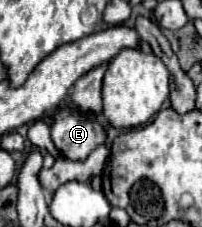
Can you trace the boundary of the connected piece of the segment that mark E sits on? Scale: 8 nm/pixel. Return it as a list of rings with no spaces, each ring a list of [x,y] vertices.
[[[63,102],[63,106],[59,106],[53,112],[51,140],[55,142],[55,146],[63,158],[69,158],[73,162],[83,162],[97,146],[105,144],[107,132],[105,132],[105,126],[97,120],[95,112],[81,112],[71,102]]]

